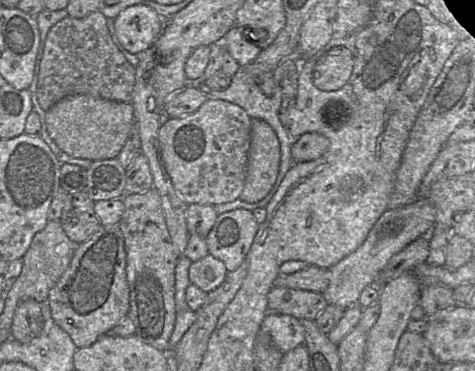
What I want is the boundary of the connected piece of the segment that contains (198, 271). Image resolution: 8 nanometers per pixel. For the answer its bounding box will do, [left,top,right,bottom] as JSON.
[189,254,227,294]

